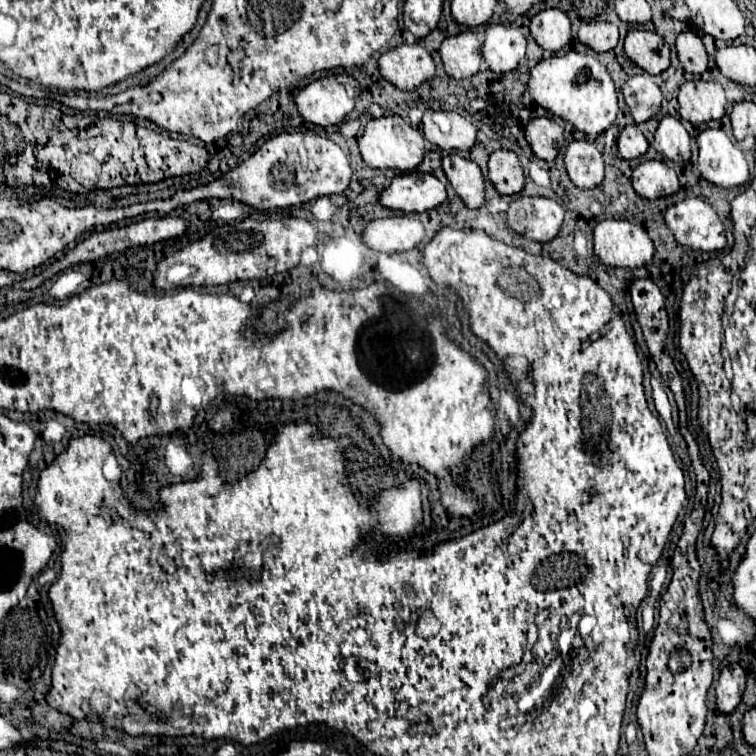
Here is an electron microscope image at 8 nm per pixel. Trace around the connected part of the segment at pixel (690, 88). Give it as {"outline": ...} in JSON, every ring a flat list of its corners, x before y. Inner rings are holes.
{"outline":[[691,80,679,90,679,114,683,120,695,124,707,124,721,120,727,112,725,90,719,82]]}

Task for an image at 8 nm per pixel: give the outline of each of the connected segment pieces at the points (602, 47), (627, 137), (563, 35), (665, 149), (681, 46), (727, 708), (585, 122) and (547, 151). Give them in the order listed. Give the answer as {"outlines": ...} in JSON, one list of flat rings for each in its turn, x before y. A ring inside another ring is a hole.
{"outlines":[[[589,22,579,28,579,42,595,52,613,50,619,42,617,26,611,22]],[[635,124,623,128,617,146,619,146,619,156,621,158,639,158,649,148,647,138,641,134,641,130]],[[557,8,543,10,531,18,531,36,547,52,559,52,571,42,569,16]],[[665,116,655,132,655,150,671,162,687,162,691,158,691,140,685,126,673,118]],[[683,32,677,36,679,62,689,74,703,74,707,70,707,52,695,32]],[[729,664,721,670,721,678,717,684,717,708,725,714,733,712,745,690,745,670,739,664]],[[575,50,541,60,531,70,529,92,541,108,563,120,569,120,579,132,587,136,597,136,609,130,619,114,617,90,607,68,597,58]],[[535,118,525,128,525,136,533,154,547,162,555,160,555,156,559,154,559,146,563,146,565,142,563,134,563,128,549,118]]]}

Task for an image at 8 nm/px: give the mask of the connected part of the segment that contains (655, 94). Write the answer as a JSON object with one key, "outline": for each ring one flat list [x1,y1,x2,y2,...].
{"outline":[[649,74,633,76,623,86,623,96,635,122,647,122,661,108,661,90]]}

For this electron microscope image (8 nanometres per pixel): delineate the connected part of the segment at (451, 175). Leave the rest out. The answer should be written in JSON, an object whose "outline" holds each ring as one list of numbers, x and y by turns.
{"outline":[[451,154,443,158,441,166,445,170,447,180,467,208,477,210,485,204,485,180,481,168,473,160,467,160,459,154]]}

